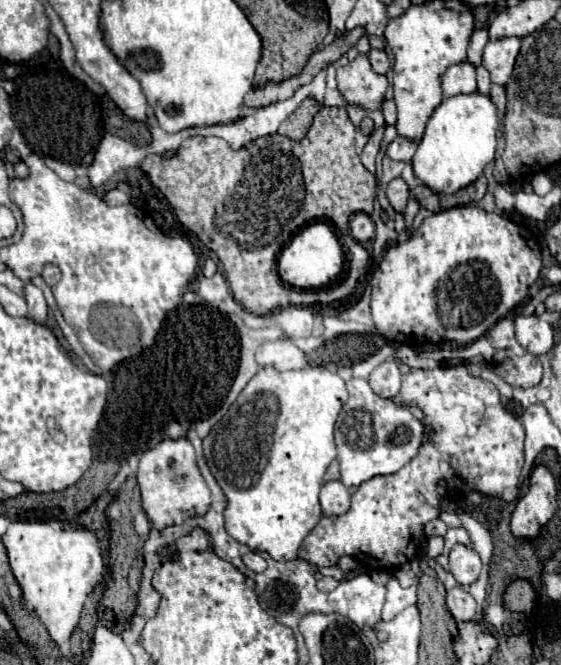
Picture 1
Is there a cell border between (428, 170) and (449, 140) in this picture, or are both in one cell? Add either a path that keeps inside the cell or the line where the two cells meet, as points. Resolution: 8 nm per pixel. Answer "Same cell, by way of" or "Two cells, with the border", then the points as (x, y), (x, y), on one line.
Same cell, by way of (433, 174)

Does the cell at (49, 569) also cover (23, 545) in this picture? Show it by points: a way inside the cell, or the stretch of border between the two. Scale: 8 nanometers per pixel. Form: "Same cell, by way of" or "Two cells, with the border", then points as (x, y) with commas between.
Same cell, by way of (34, 554)

